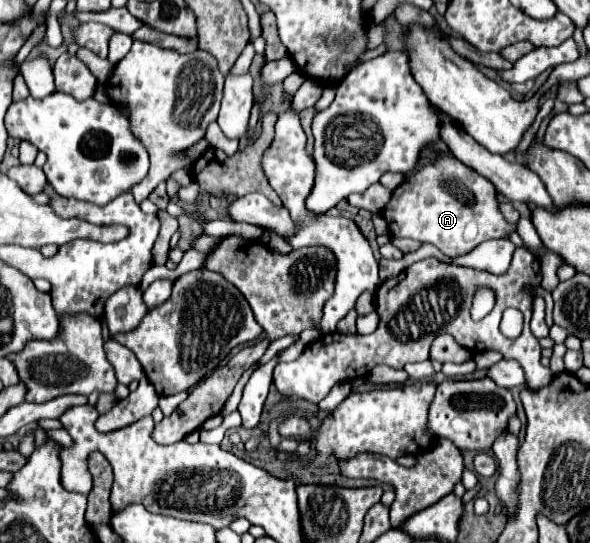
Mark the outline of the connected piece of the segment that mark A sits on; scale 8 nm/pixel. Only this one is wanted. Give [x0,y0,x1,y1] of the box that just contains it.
[382,156,514,258]

